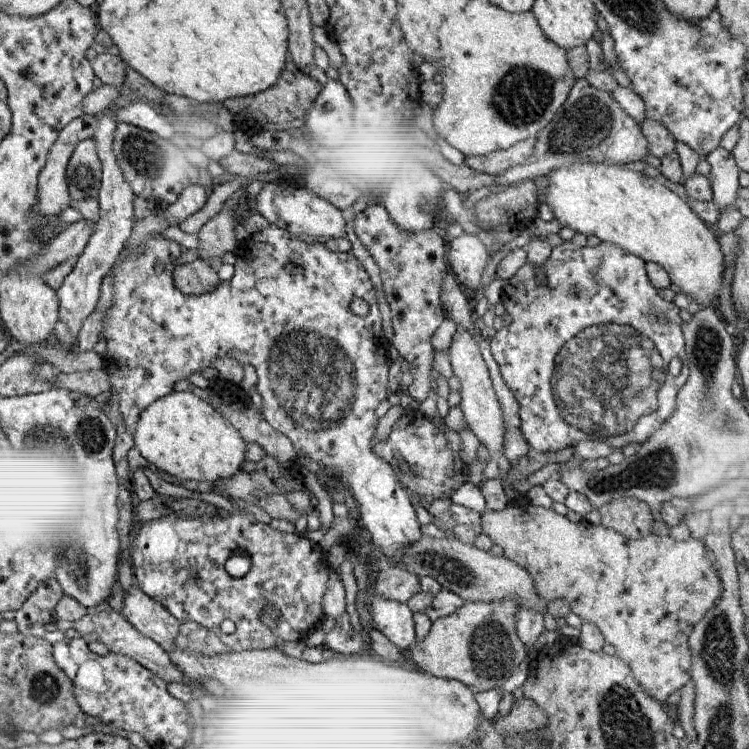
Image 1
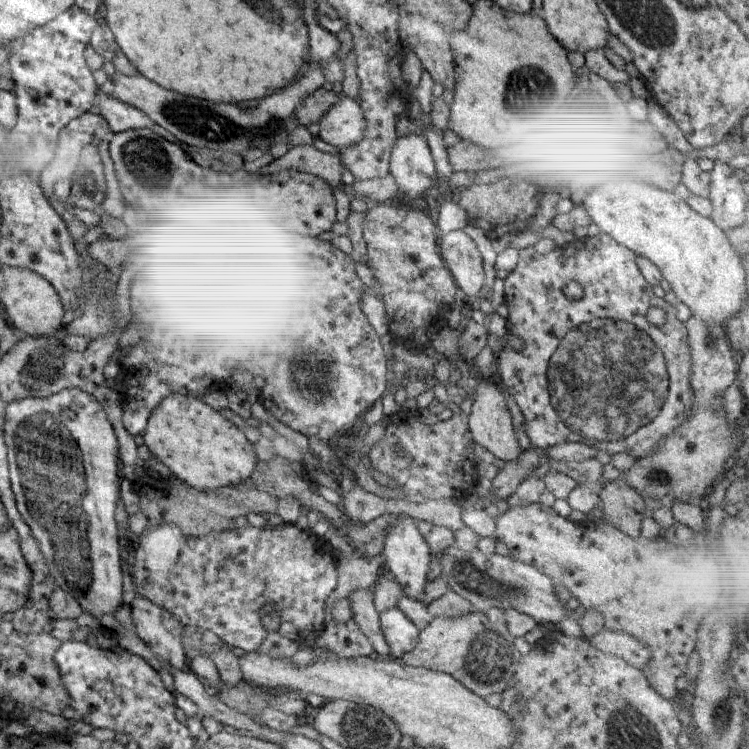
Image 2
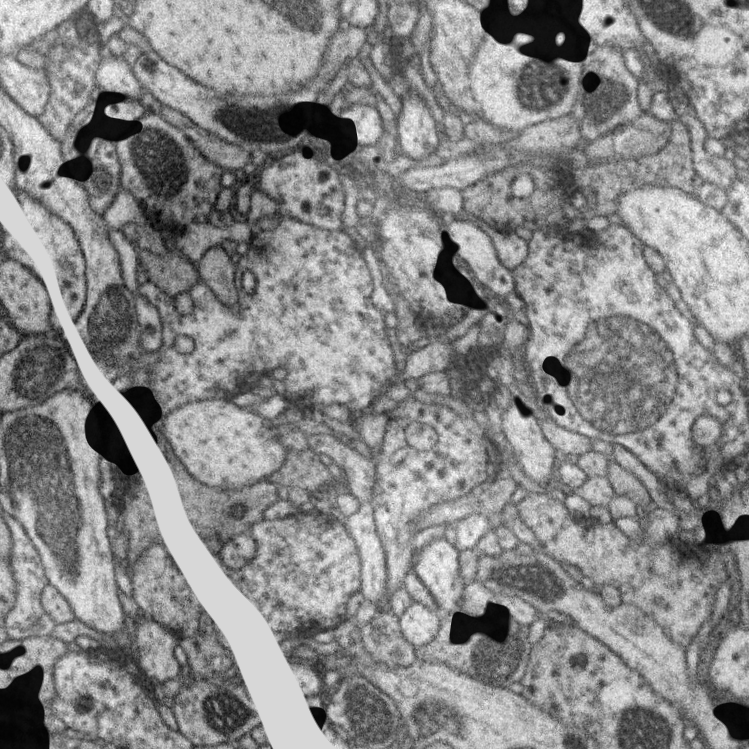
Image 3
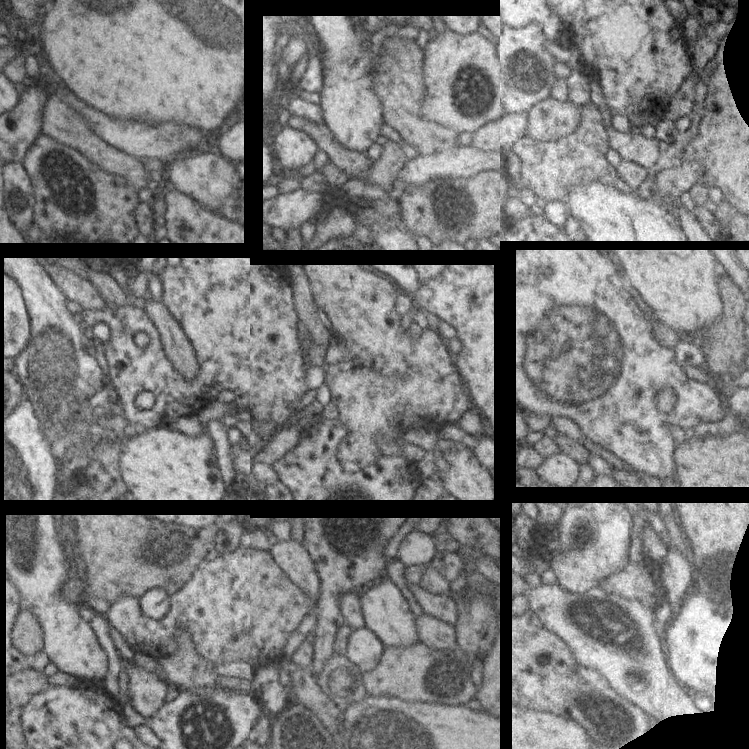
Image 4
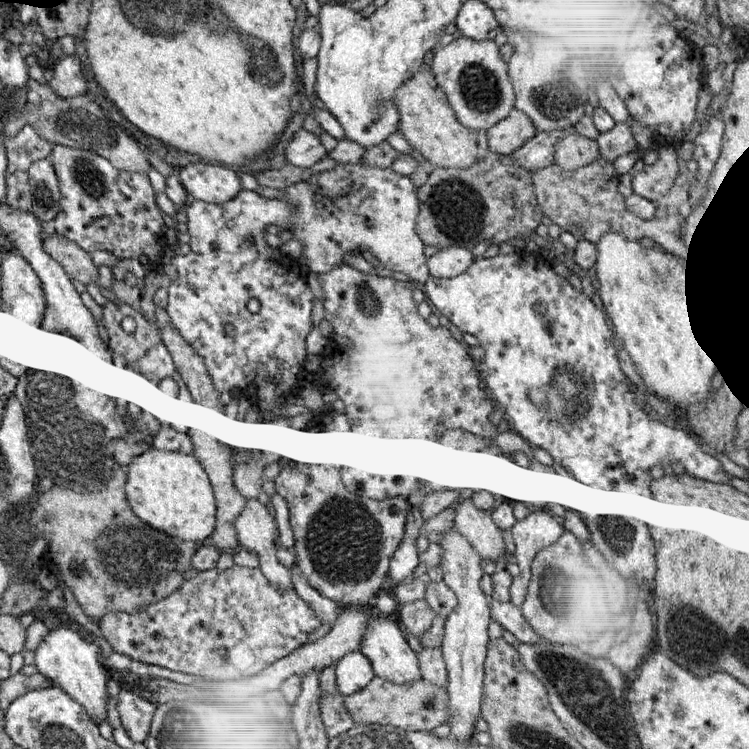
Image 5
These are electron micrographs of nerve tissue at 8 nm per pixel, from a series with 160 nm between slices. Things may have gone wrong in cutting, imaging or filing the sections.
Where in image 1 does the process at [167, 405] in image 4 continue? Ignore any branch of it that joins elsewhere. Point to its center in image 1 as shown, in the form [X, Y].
[322, 371]

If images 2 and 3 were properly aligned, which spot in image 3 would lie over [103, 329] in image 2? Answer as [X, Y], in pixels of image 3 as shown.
[108, 326]

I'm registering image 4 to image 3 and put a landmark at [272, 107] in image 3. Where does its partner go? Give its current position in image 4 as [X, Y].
[179, 119]

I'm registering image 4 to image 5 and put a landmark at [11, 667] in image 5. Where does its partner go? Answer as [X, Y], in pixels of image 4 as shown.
[27, 666]

